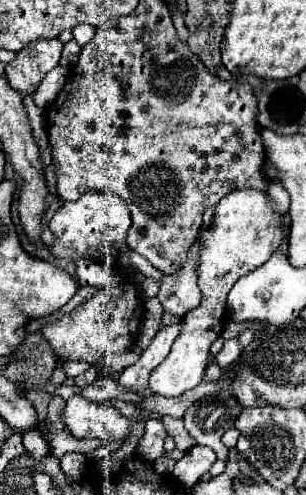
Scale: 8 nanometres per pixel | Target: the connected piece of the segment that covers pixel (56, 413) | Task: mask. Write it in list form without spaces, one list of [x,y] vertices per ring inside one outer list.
[[[53,397],[49,403],[47,433],[45,433],[49,453],[53,457],[63,457],[65,453],[71,453],[71,451],[79,451],[85,455],[85,453],[91,453],[93,449],[103,445],[101,439],[77,439],[77,437],[73,437],[63,423],[63,409],[65,409],[65,401],[61,397]]]

